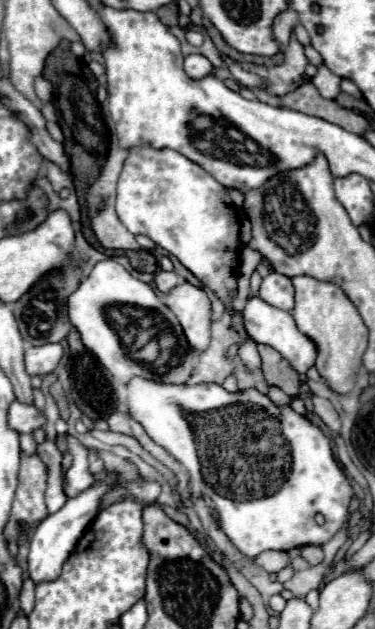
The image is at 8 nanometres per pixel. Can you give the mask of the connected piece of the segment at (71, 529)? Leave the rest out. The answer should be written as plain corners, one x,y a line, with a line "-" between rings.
96,481
92,487
88,487
84,493
80,493
80,497
72,497
66,501
66,505
48,515
32,533
32,539
30,539
30,555
28,555
28,575
30,579
40,585
40,583
46,583
46,581
54,581
60,577
60,571
62,571
62,565
66,563
68,555
72,553
72,549
76,547
78,539
84,535
86,527
94,521
96,513
98,513
98,503
100,503
100,497
108,491
108,485
112,481

